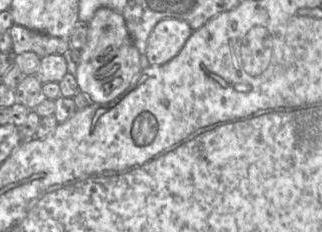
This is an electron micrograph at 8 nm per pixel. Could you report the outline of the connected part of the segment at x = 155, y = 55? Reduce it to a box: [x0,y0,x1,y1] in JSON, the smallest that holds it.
[143,19,193,66]

